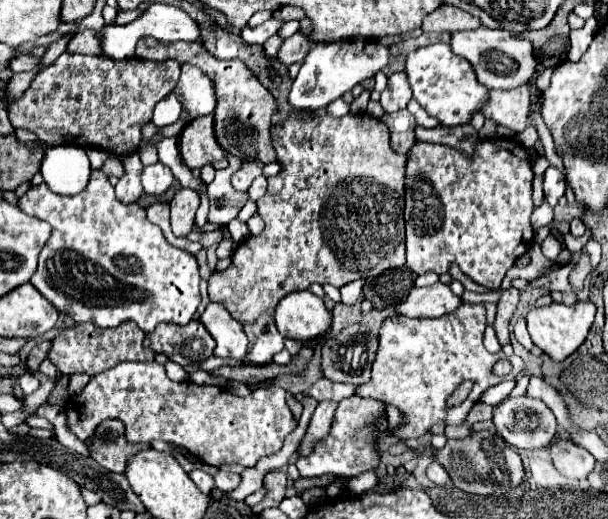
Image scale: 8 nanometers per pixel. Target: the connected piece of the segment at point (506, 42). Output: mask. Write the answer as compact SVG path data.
M479 27L479 29L473 29L473 31L457 31L457 33L451 35L451 51L455 55L465 57L473 65L477 79L489 89L519 87L533 77L535 67L537 67L537 61L533 59L531 43L517 37L515 33L509 33L509 31L503 31L503 29Z

